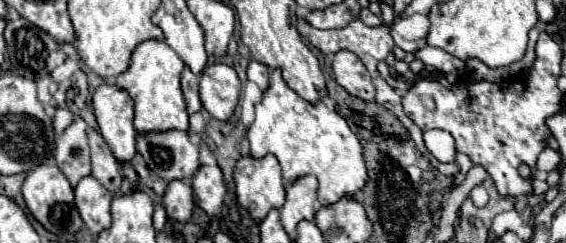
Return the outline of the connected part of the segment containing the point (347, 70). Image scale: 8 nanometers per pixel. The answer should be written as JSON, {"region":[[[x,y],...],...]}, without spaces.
{"region":[[[338,51],[332,61],[332,71],[336,81],[354,97],[372,101],[374,99],[374,85],[370,73],[366,71],[364,63],[352,51]]]}

